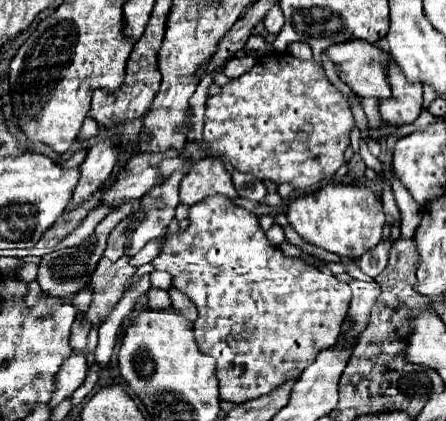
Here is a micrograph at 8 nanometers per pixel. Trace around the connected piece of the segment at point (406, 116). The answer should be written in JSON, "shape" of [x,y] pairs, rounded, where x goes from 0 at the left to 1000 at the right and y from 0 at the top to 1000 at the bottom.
{"shape":[[[874,150],[870,192],[879,207],[879,230],[852,240],[852,273],[879,302],[901,302],[933,287],[946,268],[946,202],[915,197],[897,173],[888,150]]]}

